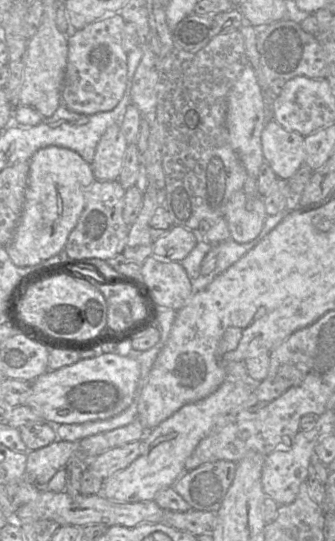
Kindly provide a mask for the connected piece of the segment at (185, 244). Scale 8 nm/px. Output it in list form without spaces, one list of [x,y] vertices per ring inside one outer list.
[[[175,225],[170,231],[153,241],[153,254],[181,262],[193,250],[198,242],[194,232],[185,227]]]

